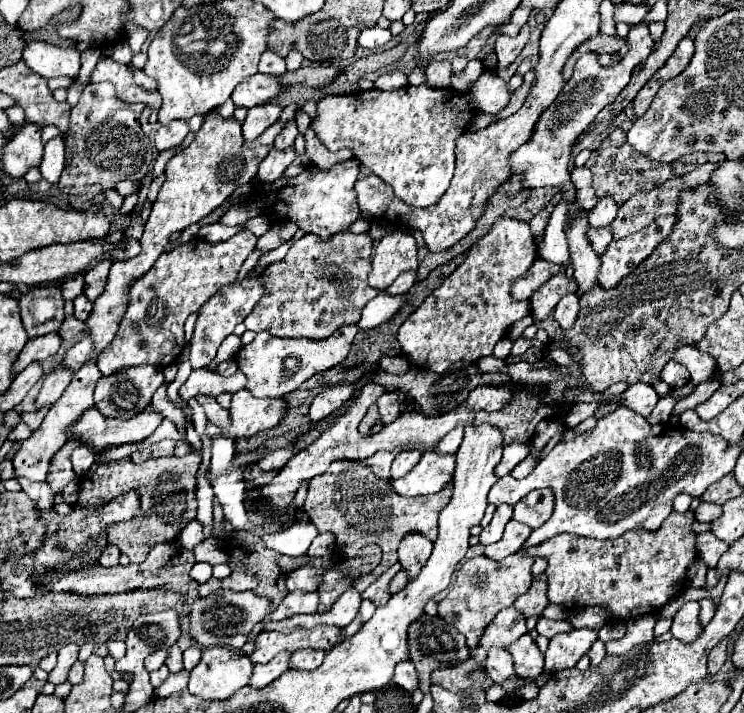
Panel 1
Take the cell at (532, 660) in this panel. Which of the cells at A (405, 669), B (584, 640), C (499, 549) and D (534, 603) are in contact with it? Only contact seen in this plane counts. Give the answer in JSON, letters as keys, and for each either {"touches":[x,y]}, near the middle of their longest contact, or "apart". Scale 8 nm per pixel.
{"A":"apart","B":{"touches":[543,663]},"C":"apart","D":"apart"}

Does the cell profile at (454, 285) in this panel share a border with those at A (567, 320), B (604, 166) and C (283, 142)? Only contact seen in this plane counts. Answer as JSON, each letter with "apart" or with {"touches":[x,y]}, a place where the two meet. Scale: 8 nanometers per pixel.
{"A":"apart","B":"apart","C":"apart"}

